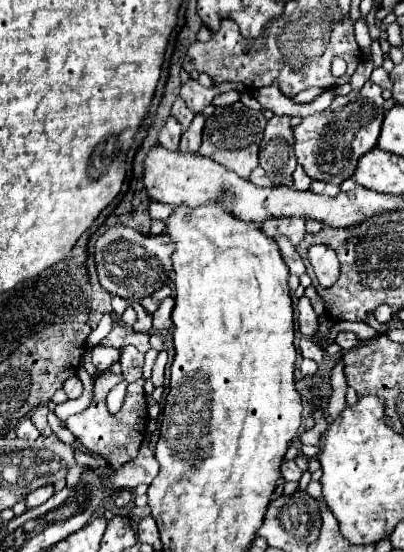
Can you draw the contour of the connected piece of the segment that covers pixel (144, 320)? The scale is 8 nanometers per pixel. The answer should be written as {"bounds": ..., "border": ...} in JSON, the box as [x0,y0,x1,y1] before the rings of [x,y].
{"bounds":[131,301,153,333],"border":[[[131,301],[131,307],[133,307],[135,313],[137,313],[137,321],[135,321],[135,325],[133,325],[135,333],[149,333],[151,327],[153,327],[153,323],[151,323],[151,315],[143,313],[139,301]]]}

